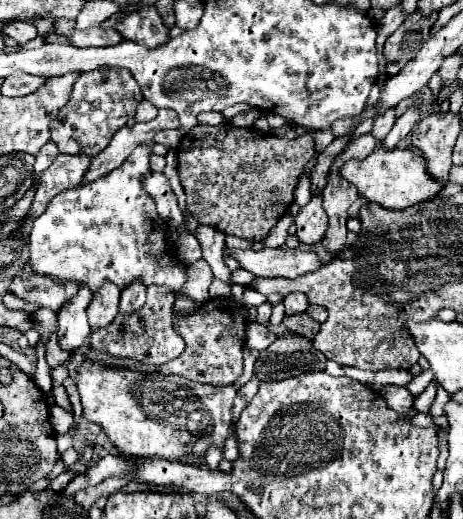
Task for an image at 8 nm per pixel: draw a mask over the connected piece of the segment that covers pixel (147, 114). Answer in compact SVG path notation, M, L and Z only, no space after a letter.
M142 101L140 105L138 105L138 111L136 111L135 119L137 122L148 122L156 117L156 107L150 103L150 101Z

